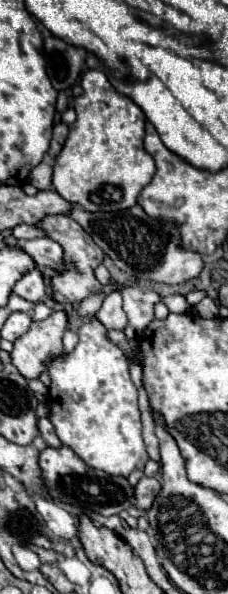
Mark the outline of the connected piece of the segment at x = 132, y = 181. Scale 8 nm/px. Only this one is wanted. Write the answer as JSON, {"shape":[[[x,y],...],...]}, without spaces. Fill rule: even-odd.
{"shape":[[[101,70],[85,72],[81,86],[83,86],[83,94],[77,96],[73,102],[73,108],[77,112],[77,120],[71,124],[69,136],[63,144],[63,150],[55,158],[53,188],[67,202],[77,204],[87,212],[127,210],[137,204],[139,192],[151,182],[151,178],[155,174],[155,162],[143,148],[145,114],[131,98],[117,92]]]}

